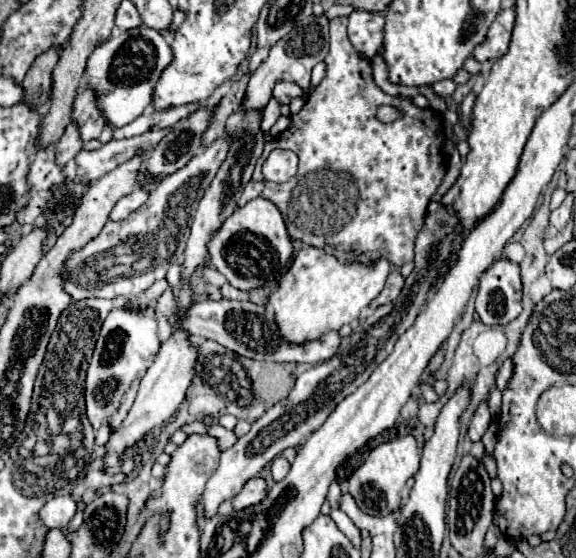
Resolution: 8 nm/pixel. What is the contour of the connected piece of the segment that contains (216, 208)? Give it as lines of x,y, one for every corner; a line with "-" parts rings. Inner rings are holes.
238,110
234,114
228,116
226,120
226,134
232,140
230,148
228,148
228,158
224,158
224,162
220,164
220,170
216,172
214,180
210,182
208,190
204,192
198,210
192,218
192,226
190,226
190,238
186,244
186,260
184,260
184,268
182,268
182,296
178,300
178,312
184,314
186,308
192,304
192,292
188,288
188,278
190,274
202,266
208,260
208,240
212,238
212,234
222,226
222,222
236,210
236,202
244,190
244,186
250,182
252,178
252,170
254,164
258,160
258,156
262,154
264,148
264,132
260,128
262,122
262,110

